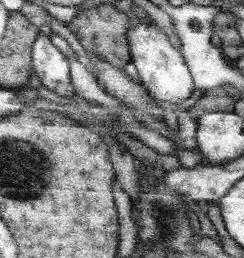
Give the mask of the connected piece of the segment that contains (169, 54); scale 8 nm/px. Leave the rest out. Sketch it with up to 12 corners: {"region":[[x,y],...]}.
{"region":[[157,25],[129,28],[132,63],[153,98],[179,103],[196,83]]}

